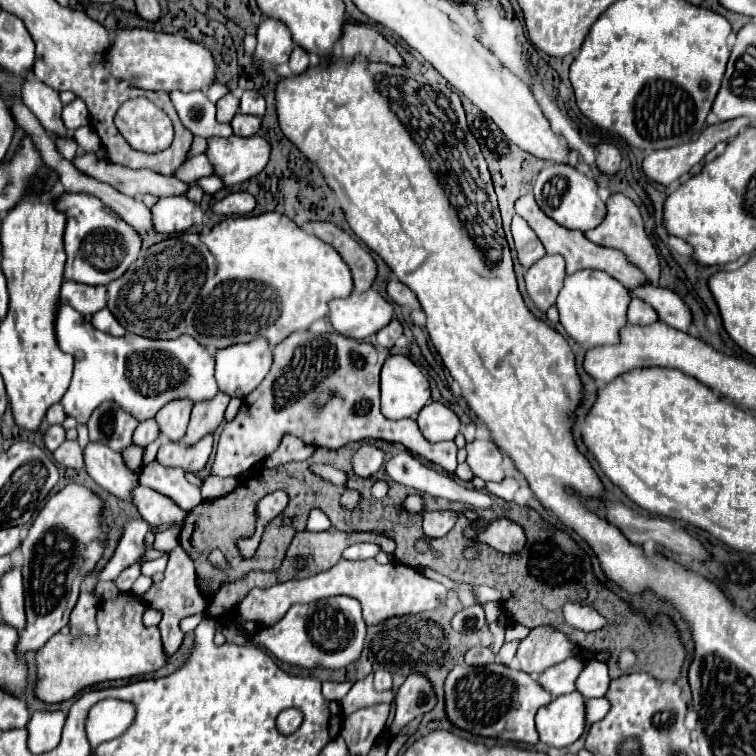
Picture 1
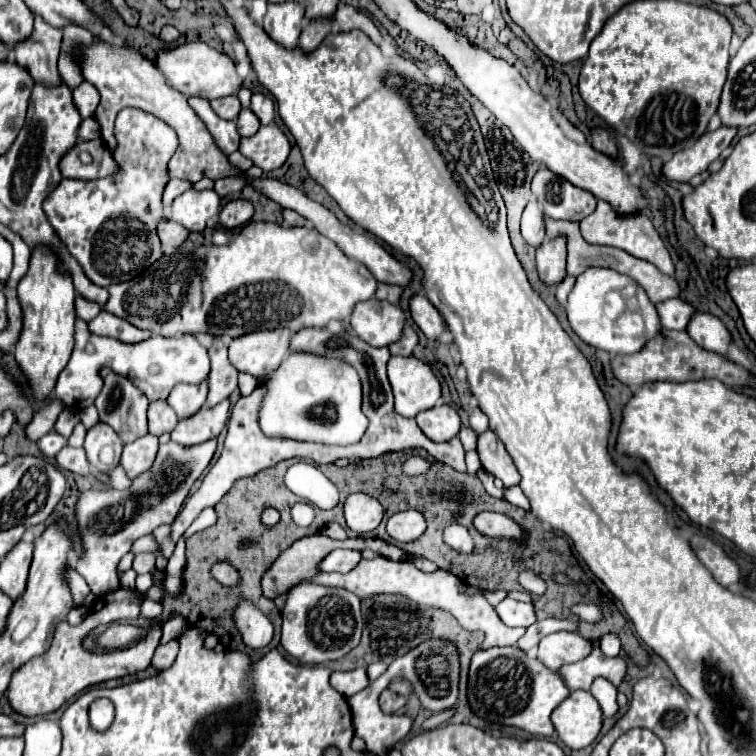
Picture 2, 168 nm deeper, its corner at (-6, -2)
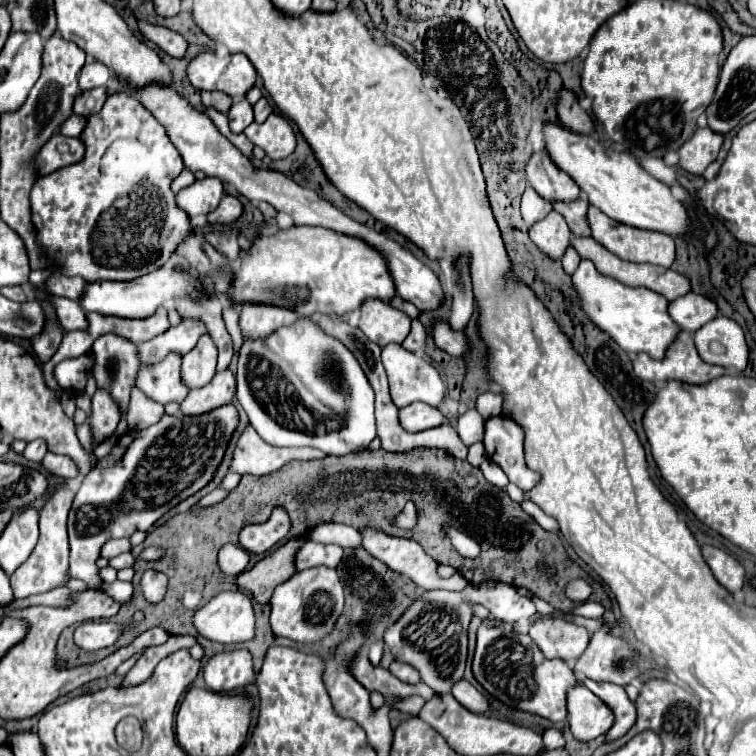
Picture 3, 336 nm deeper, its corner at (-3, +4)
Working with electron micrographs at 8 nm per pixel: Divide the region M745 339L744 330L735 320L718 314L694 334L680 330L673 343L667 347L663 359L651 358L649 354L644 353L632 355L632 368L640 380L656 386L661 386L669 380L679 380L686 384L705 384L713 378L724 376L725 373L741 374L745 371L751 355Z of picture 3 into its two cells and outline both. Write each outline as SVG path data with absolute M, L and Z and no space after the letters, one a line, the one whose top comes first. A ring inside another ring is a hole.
M716 316L694 332L695 347L705 362L741 374L747 367L751 350L745 333L731 317Z
M680 330L677 333L677 337L673 340L673 343L669 344L663 359L651 358L649 354L637 353L632 355L632 368L636 376L640 380L647 381L656 386L661 386L665 381L679 380L686 382L686 384L705 384L713 378L724 376L725 373L729 373L725 367L709 364L701 359L697 348L695 347L694 335L692 332L686 330Z

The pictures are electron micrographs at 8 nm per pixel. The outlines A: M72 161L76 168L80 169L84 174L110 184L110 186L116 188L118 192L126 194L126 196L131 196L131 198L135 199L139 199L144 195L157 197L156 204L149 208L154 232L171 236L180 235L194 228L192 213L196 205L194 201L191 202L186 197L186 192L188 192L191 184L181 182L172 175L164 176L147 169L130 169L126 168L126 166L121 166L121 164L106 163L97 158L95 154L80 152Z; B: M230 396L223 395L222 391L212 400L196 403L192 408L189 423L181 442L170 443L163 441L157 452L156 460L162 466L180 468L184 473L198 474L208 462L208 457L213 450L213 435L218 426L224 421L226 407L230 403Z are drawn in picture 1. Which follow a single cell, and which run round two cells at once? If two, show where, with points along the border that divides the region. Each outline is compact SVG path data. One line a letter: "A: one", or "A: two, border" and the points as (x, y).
A: two, border (185, 195), (164, 196), (158, 199)
B: two, border (212, 435), (206, 435), (193, 446), (184, 446), (181, 442)

